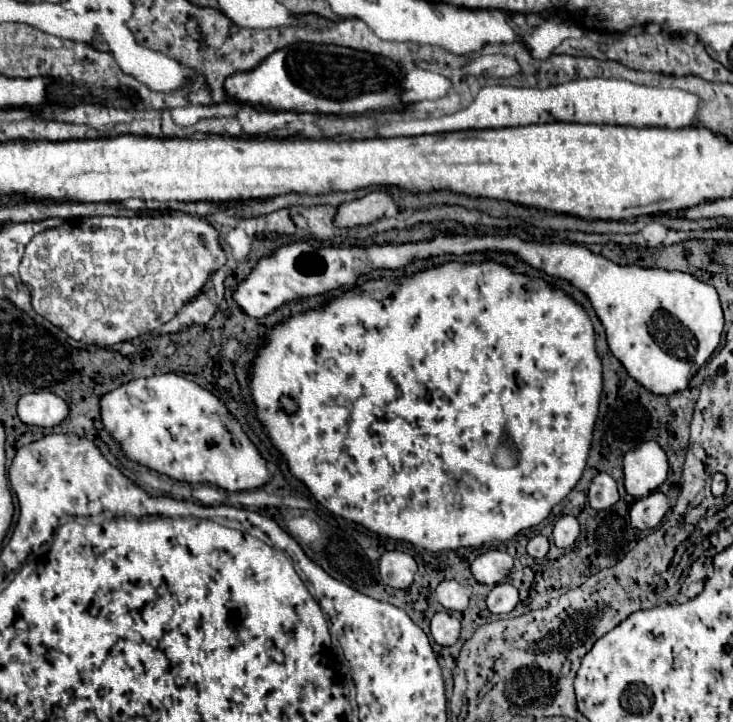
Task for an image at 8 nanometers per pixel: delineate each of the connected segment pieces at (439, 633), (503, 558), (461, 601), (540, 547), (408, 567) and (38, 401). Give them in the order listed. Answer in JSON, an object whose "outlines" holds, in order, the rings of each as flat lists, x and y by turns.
{"outlines":[[[447,611,435,613,435,617,431,619,431,635,433,635,435,643,439,643,443,647,455,645,459,639,459,631,461,631,459,621]],[[487,551,471,563,471,573,479,583,497,585,513,569,513,557,505,551]],[[443,581,435,589,435,599,449,611,463,611,469,603,469,595,457,581]],[[535,535,529,543,527,543,527,553,535,559,543,559,549,551,549,541,543,535]],[[387,551,379,561,381,581,395,589,407,589,413,583,413,575,417,571,417,563,411,555,401,551]],[[49,391,27,393,17,403,17,415,25,425,55,427,67,417,67,413,67,403]]]}

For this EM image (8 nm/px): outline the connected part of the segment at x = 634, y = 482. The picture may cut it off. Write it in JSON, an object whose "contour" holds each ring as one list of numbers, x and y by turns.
{"contour":[[647,441,623,457,625,489,633,497,653,493,667,479,667,457,657,441]]}

